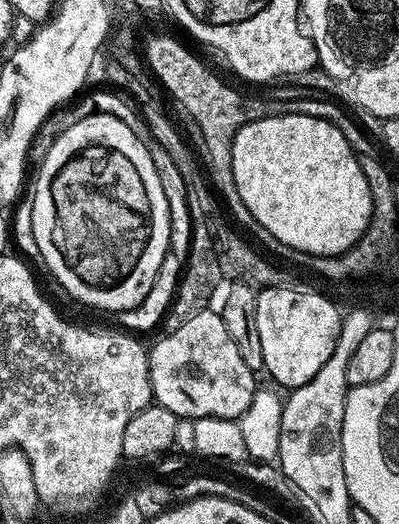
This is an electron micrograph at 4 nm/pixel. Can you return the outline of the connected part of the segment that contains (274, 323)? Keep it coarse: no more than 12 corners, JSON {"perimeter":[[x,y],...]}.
{"perimeter":[[261,288],[264,372],[284,390],[334,354],[341,309],[320,292]]}

